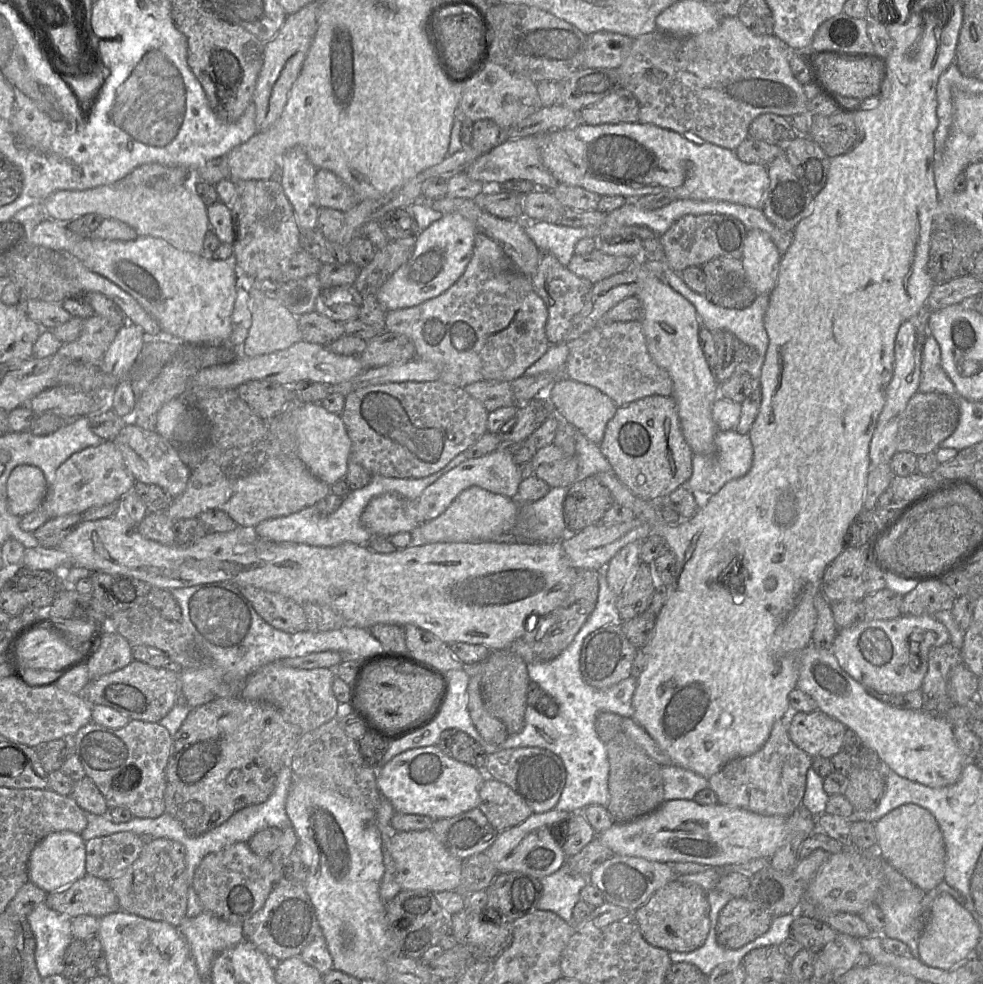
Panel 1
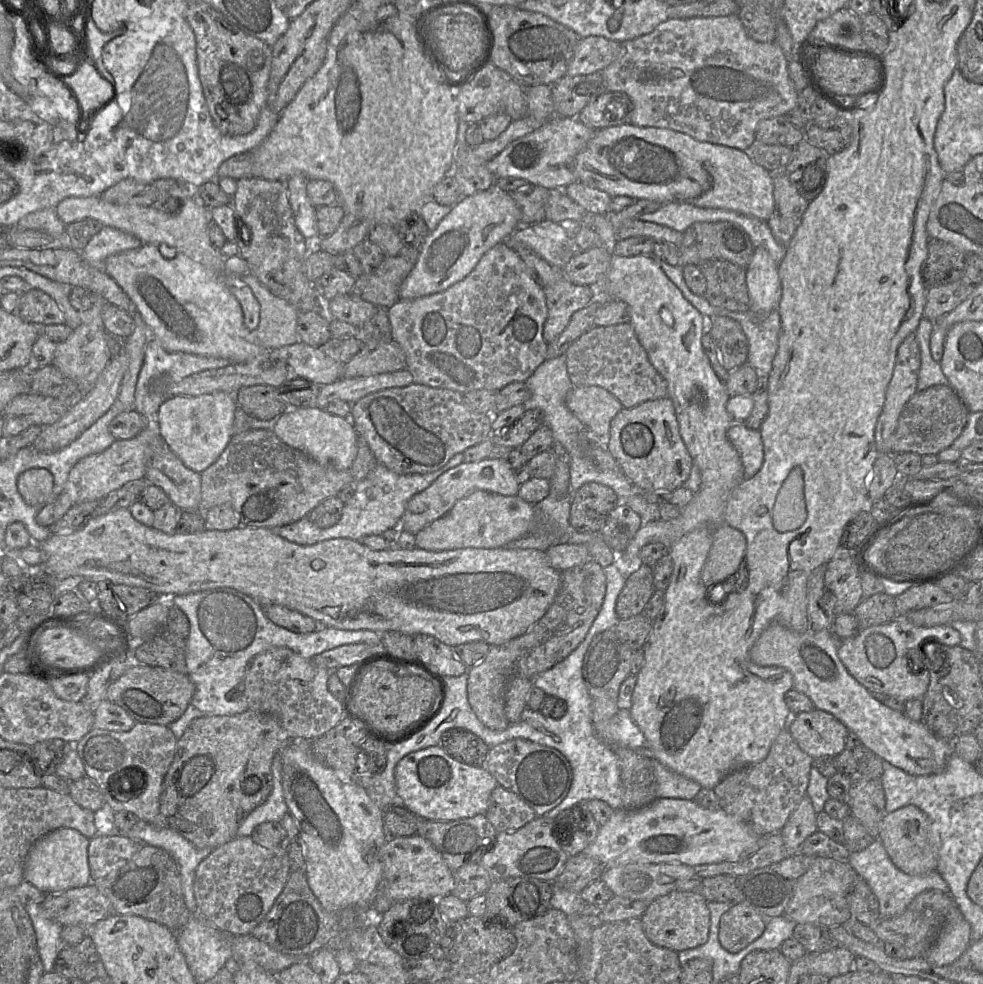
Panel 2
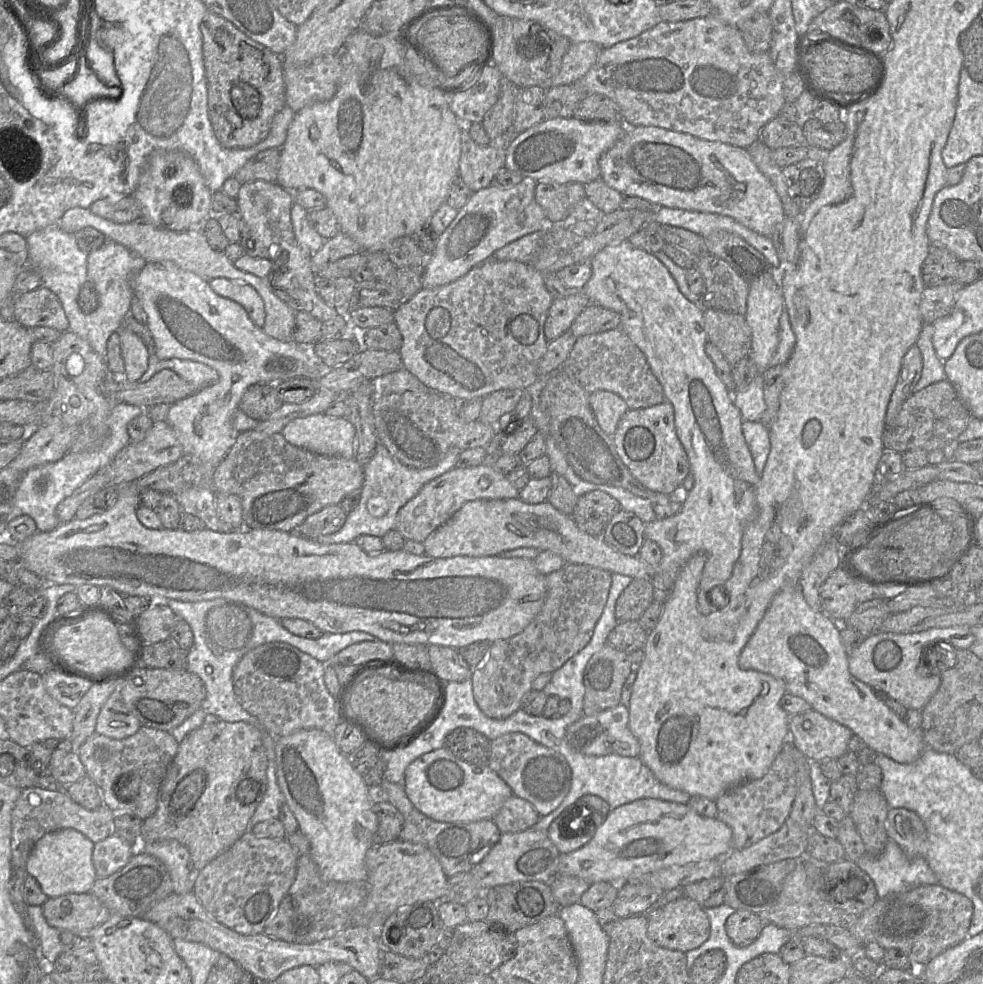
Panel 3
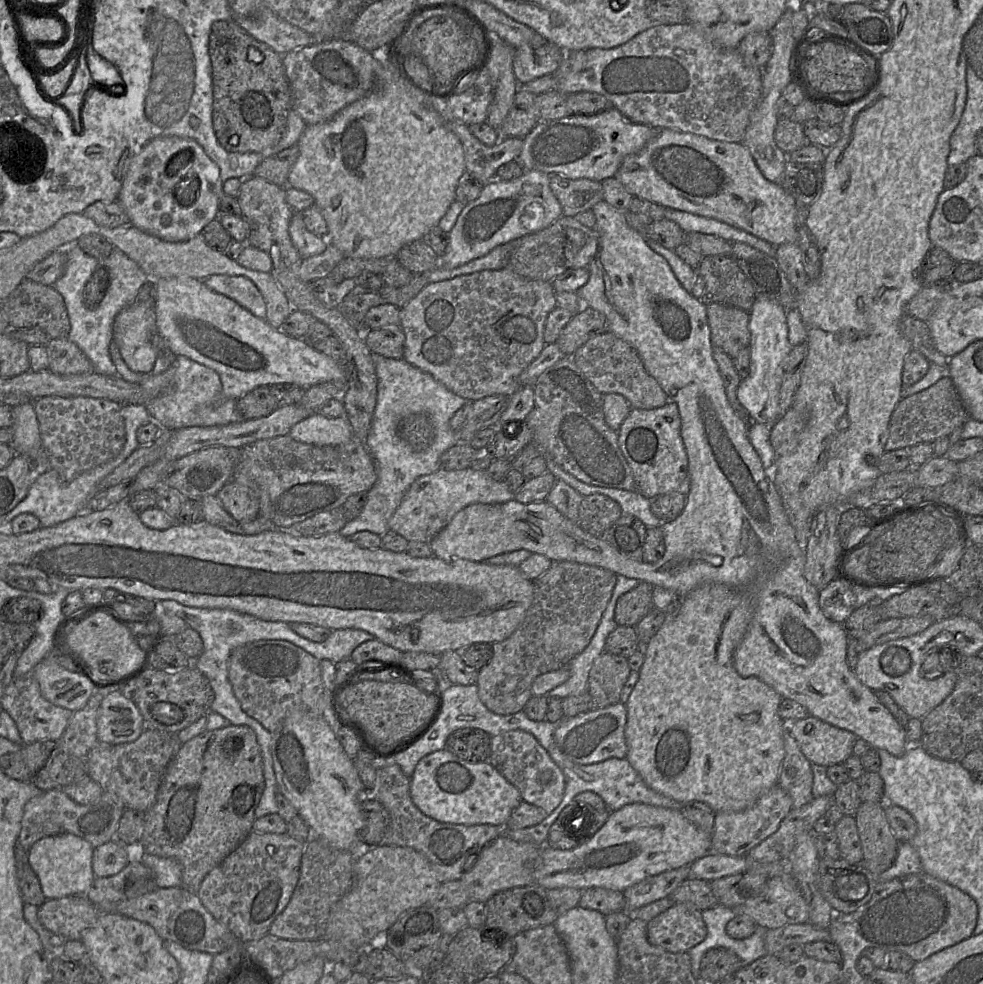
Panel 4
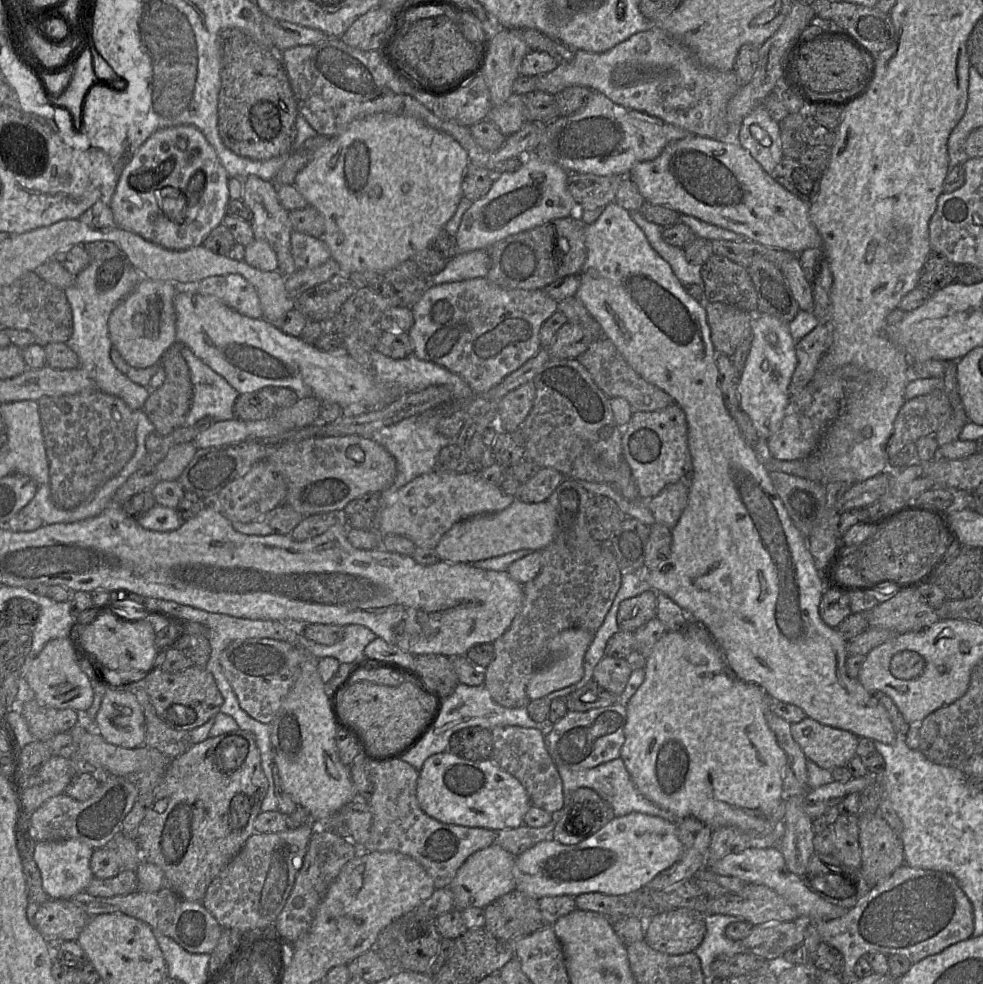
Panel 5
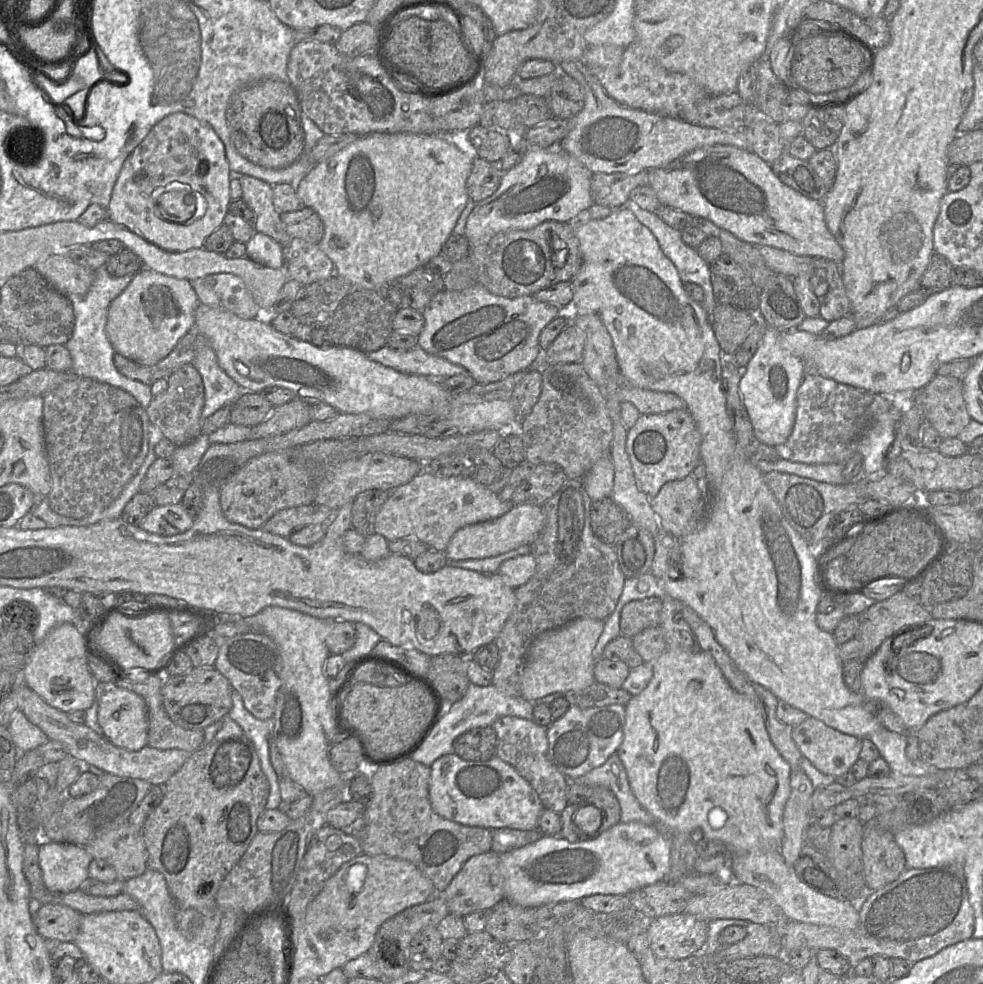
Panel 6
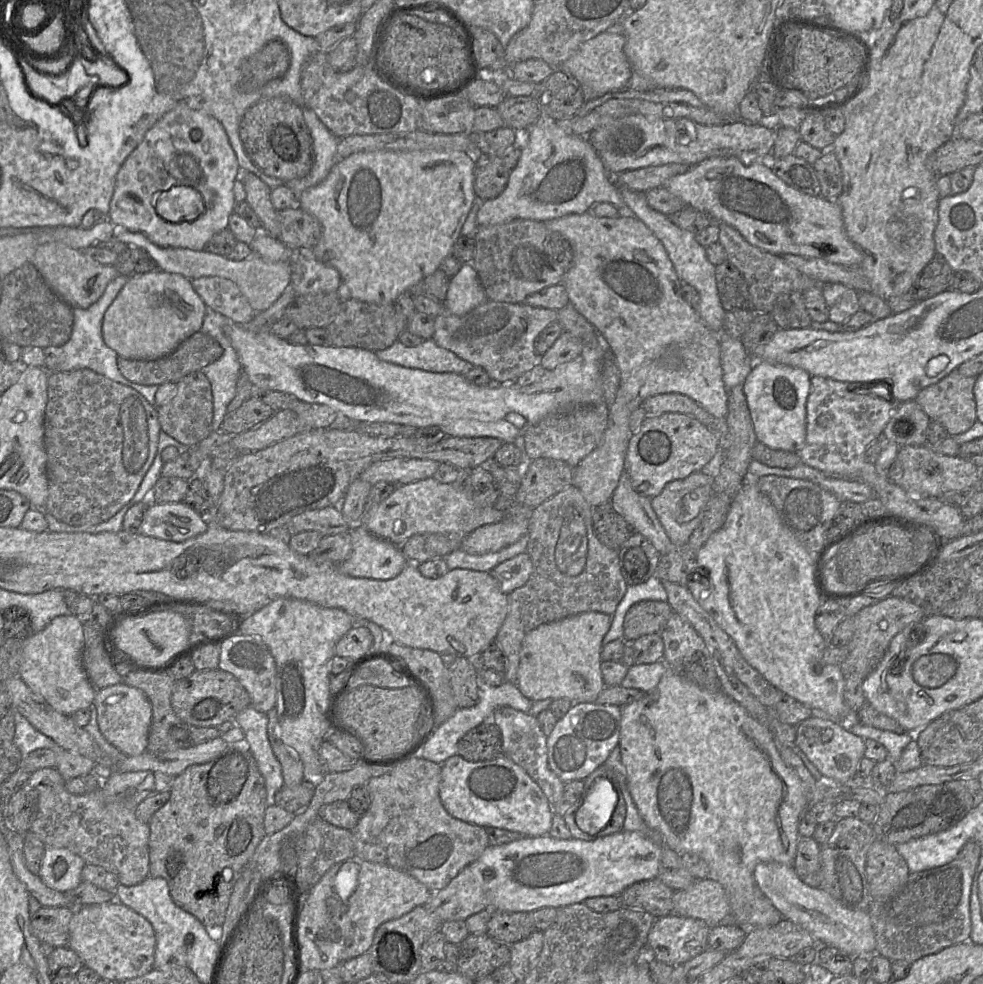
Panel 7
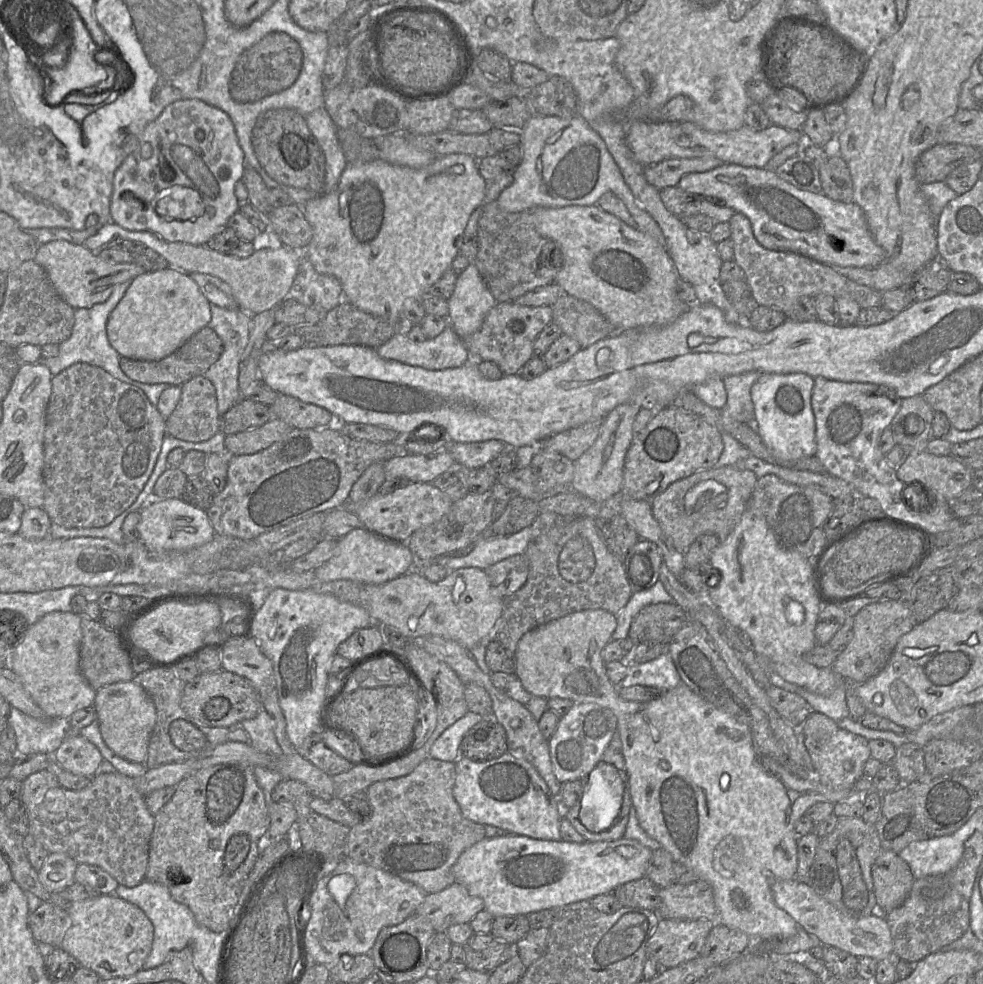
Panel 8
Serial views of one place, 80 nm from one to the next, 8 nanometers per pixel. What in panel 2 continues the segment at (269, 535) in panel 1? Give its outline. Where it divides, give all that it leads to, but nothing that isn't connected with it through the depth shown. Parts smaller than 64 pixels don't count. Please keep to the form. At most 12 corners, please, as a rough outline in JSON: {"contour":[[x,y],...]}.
{"contour":[[377,463],[320,528],[309,517],[269,528],[298,545],[361,541],[399,528],[406,504],[446,471],[399,475]]}

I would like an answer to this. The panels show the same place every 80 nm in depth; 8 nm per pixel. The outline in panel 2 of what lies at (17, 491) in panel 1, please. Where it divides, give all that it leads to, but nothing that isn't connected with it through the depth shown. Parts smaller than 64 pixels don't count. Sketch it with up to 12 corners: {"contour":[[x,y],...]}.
{"contour":[[31,468],[17,489],[31,506],[52,493],[54,479],[45,468]]}

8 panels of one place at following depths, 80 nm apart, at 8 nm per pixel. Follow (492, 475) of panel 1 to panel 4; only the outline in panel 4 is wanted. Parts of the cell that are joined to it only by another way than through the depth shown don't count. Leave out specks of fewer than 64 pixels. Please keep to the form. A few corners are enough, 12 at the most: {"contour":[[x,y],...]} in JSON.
{"contour":[[487,471],[417,478],[389,520],[408,541],[429,543],[471,504],[515,499]]}

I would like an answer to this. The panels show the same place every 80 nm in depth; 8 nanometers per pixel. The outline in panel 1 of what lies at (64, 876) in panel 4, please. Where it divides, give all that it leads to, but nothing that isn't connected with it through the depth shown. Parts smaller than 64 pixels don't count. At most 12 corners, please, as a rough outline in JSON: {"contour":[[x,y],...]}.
{"contour":[[49,834],[29,857],[29,882],[47,894],[86,874],[86,842]]}

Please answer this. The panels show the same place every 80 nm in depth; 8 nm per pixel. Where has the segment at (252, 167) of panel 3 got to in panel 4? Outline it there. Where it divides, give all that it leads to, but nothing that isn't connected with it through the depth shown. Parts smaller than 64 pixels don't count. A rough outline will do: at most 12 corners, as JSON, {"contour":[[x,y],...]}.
{"contour":[[297,144],[264,158],[254,176],[287,185],[299,157]]}

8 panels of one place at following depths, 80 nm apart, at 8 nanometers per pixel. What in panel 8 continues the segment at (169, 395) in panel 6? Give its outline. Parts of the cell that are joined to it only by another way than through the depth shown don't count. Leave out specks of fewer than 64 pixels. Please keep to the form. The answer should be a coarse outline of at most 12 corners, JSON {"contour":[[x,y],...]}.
{"contour":[[198,375],[180,387],[166,434],[204,442],[220,431],[214,385]]}

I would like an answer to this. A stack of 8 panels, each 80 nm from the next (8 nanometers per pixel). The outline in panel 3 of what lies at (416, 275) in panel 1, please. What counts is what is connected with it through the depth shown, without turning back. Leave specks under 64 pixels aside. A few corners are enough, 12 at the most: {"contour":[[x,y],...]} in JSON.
{"contour":[[523,177],[473,193],[440,235],[423,288],[456,281],[546,230]]}

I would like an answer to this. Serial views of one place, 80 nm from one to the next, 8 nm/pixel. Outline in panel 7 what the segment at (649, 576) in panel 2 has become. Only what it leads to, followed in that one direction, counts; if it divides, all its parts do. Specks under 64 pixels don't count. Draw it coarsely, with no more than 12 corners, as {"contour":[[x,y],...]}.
{"contour":[[643,600],[624,617],[623,638],[660,634],[672,613],[667,601]]}

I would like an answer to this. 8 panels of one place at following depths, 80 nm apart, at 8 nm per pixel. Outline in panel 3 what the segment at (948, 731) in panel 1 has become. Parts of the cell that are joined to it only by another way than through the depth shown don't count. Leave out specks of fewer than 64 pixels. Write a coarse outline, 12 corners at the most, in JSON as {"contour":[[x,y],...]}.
{"contour":[[799,585],[772,599],[742,670],[911,763],[925,748],[849,671],[840,624]]}

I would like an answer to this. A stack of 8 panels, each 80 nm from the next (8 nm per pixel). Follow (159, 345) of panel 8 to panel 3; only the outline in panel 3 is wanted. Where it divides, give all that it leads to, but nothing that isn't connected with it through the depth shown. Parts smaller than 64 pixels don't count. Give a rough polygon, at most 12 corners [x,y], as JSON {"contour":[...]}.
{"contour":[[121,327],[125,380],[146,372],[149,349],[136,333]]}

